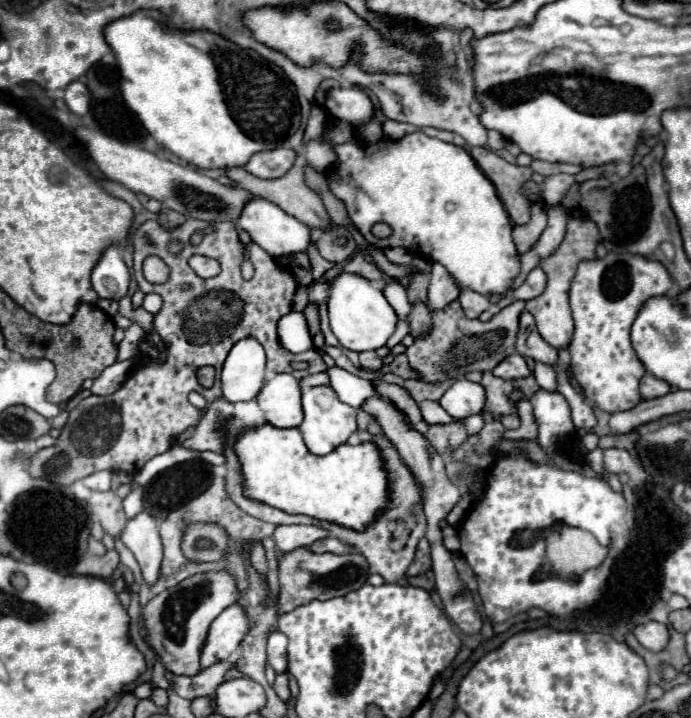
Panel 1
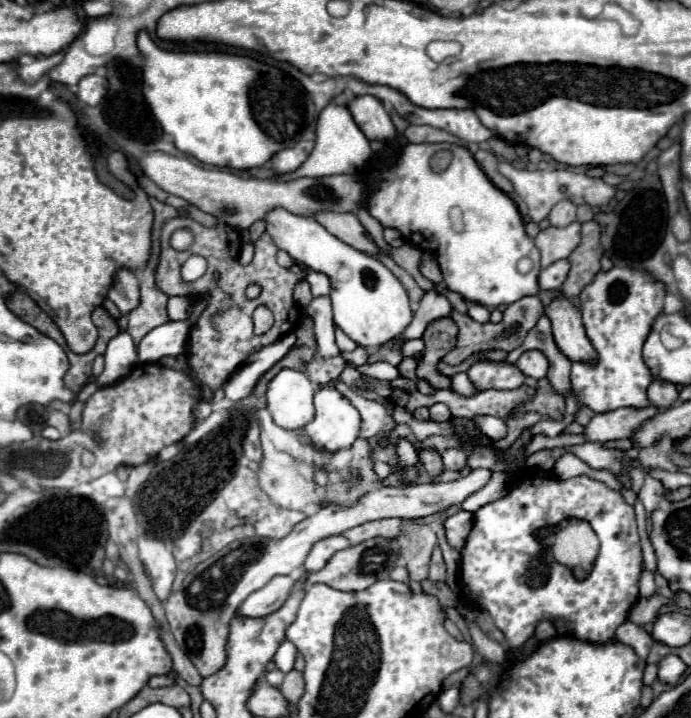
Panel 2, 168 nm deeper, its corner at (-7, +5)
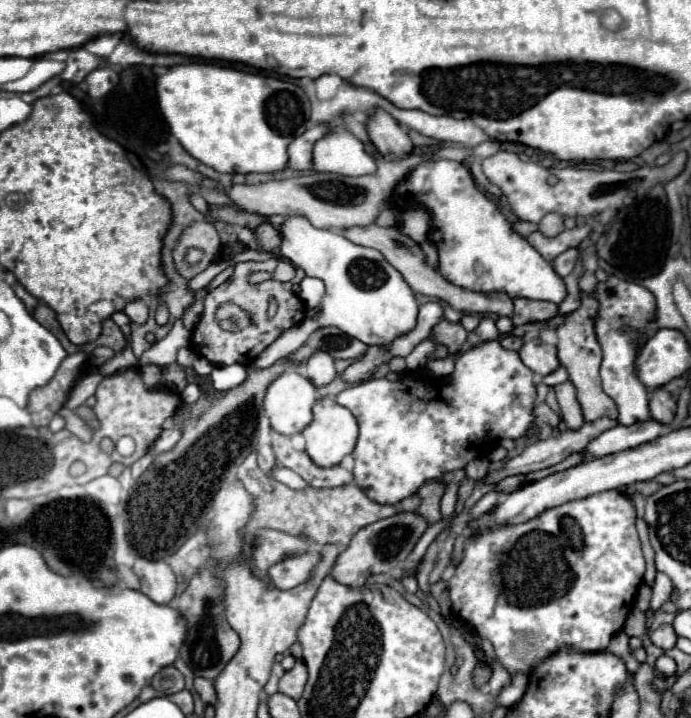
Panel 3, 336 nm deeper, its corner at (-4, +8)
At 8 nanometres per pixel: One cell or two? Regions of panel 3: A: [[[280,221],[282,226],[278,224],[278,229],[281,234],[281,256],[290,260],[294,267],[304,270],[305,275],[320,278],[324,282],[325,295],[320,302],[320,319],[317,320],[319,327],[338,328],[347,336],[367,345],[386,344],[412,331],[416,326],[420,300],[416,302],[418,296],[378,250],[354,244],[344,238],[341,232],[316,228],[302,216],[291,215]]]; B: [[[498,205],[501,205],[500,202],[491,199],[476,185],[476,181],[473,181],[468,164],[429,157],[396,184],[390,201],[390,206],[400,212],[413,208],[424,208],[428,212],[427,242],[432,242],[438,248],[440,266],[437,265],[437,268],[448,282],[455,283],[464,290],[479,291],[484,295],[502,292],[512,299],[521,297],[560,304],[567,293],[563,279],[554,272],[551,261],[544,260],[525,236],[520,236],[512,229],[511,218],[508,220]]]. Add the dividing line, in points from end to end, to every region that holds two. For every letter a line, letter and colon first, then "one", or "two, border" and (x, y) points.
A: one
B: one

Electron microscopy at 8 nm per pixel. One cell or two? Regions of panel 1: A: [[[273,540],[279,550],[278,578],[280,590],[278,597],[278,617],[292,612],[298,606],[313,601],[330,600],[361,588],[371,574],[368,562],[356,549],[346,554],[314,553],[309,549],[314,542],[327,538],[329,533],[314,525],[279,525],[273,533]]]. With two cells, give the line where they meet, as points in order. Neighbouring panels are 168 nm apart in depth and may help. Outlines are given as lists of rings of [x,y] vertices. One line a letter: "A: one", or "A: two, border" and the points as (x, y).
A: two, border (308, 548), (297, 546), (281, 554)

